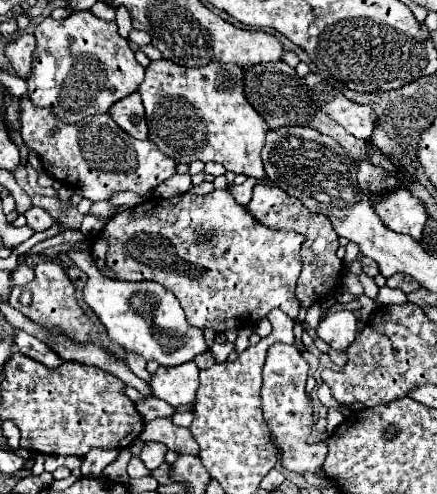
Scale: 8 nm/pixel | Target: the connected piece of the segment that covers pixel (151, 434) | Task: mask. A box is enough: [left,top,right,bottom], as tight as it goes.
[141,418,199,454]

